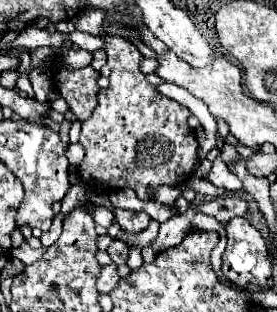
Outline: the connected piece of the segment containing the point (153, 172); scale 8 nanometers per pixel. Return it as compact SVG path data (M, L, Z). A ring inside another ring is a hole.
M105 37L105 51L107 51L107 63L111 67L111 83L107 89L99 93L99 105L93 109L93 115L83 121L81 127L81 139L79 143L85 149L85 159L79 165L79 175L91 187L91 191L111 191L119 187L133 187L141 199L149 199L145 195L147 187L159 187L159 185L183 185L197 163L197 137L187 127L189 109L179 105L177 101L163 97L139 71L141 53L133 43L129 43L123 37Z

